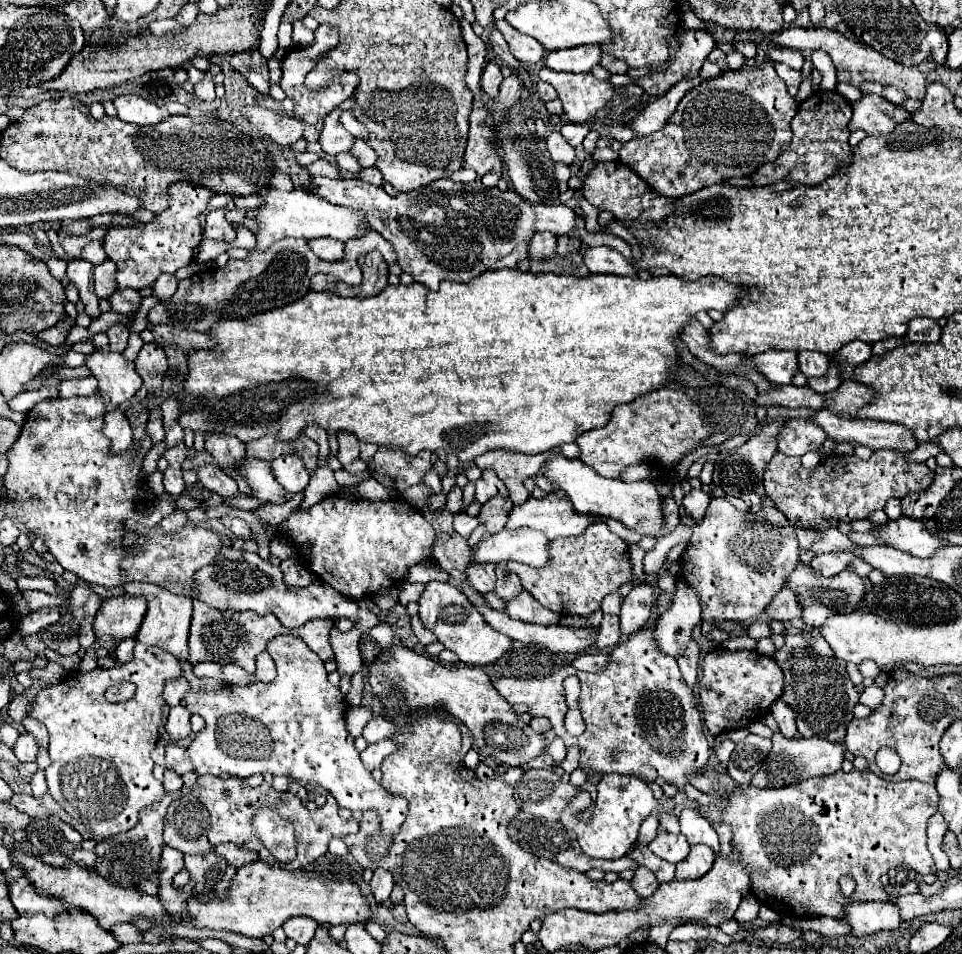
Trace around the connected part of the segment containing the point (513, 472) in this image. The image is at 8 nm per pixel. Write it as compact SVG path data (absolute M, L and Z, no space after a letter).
M490 451L486 455L480 455L476 459L476 465L482 471L486 471L486 469L494 471L508 487L512 503L520 505L522 501L528 499L528 491L524 485L526 479L534 477L548 457L550 457L550 453L518 455L518 453L508 453L508 451Z

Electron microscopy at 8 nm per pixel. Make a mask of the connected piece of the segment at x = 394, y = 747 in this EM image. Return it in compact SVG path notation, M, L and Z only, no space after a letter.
M386 737L386 739L378 741L378 743L368 745L368 747L360 753L360 757L362 757L366 769L374 771L374 769L378 769L380 763L382 763L390 753L394 753L394 751L398 751L398 743Z

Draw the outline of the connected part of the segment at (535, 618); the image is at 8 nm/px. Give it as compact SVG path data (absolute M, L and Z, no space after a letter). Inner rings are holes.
M520 591L518 597L508 601L504 611L514 619L522 619L524 623L538 623L538 625L560 623L560 615L544 609L528 591Z

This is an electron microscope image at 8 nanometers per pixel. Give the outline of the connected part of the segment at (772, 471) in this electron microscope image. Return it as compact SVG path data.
M878 449L872 451L868 461L858 459L854 453L852 455L824 455L820 463L814 469L806 469L798 457L788 457L780 451L774 453L770 459L766 471L764 471L764 489L766 497L786 515L786 519L800 529L810 529L816 533L826 533L830 527L838 527L838 523L852 523L856 519L868 519L870 513L884 509L886 501L896 497L902 499L906 493L912 491L924 491L932 485L934 471L926 467L926 463L916 463L908 459L906 453L898 453L894 449Z

